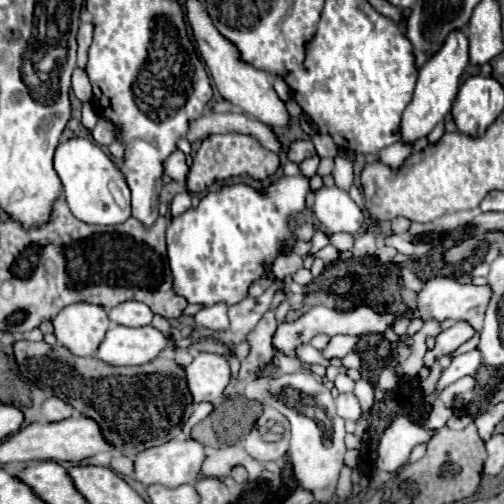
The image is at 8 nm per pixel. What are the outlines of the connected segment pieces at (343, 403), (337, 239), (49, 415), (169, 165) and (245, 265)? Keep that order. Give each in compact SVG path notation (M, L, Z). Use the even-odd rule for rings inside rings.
M340 394L336 398L336 408L338 408L338 414L344 420L350 420L350 422L358 422L360 416L362 416L360 402L358 402L358 398L354 394Z
M342 232L342 234L332 234L332 236L330 236L332 246L336 246L338 250L350 250L350 248L354 246L354 240L356 240L356 236L354 236L354 234L346 234L346 232Z
M50 396L44 404L42 404L42 412L46 416L48 422L58 422L58 420L64 420L64 418L70 418L74 408L70 404L66 404L64 400L56 398L56 396Z
M180 150L172 152L172 156L168 156L168 160L164 160L164 172L166 172L172 180L176 180L176 182L180 182L180 184L186 182L188 166L186 166L184 154L182 154Z
M304 176L276 178L264 190L240 182L208 192L196 208L170 218L166 246L174 292L190 304L240 304L250 284L270 272L276 258L290 246L294 236L290 220L306 208L308 190Z

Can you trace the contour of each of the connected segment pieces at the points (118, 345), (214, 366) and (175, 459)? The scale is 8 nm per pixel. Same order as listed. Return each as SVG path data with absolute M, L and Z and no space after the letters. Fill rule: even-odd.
M114 326L106 332L96 358L112 366L136 366L156 358L162 348L166 348L166 336L152 326Z
M200 352L184 370L194 402L216 402L230 382L230 364L220 354Z
M170 440L162 446L148 448L134 458L134 478L146 486L162 484L166 488L178 488L182 484L194 484L200 478L200 464L204 462L204 446L196 440Z

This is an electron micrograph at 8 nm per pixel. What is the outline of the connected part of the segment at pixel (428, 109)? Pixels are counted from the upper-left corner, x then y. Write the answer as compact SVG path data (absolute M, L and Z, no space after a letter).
M462 28L452 30L442 48L432 54L428 58L428 62L420 68L420 76L416 82L416 90L414 90L414 98L408 104L408 108L402 114L402 124L400 124L400 136L406 142L414 142L422 136L428 136L432 132L432 128L444 120L444 116L452 110L452 104L456 100L456 92L460 88L460 78L466 72L466 68L470 66L468 60L468 36Z

